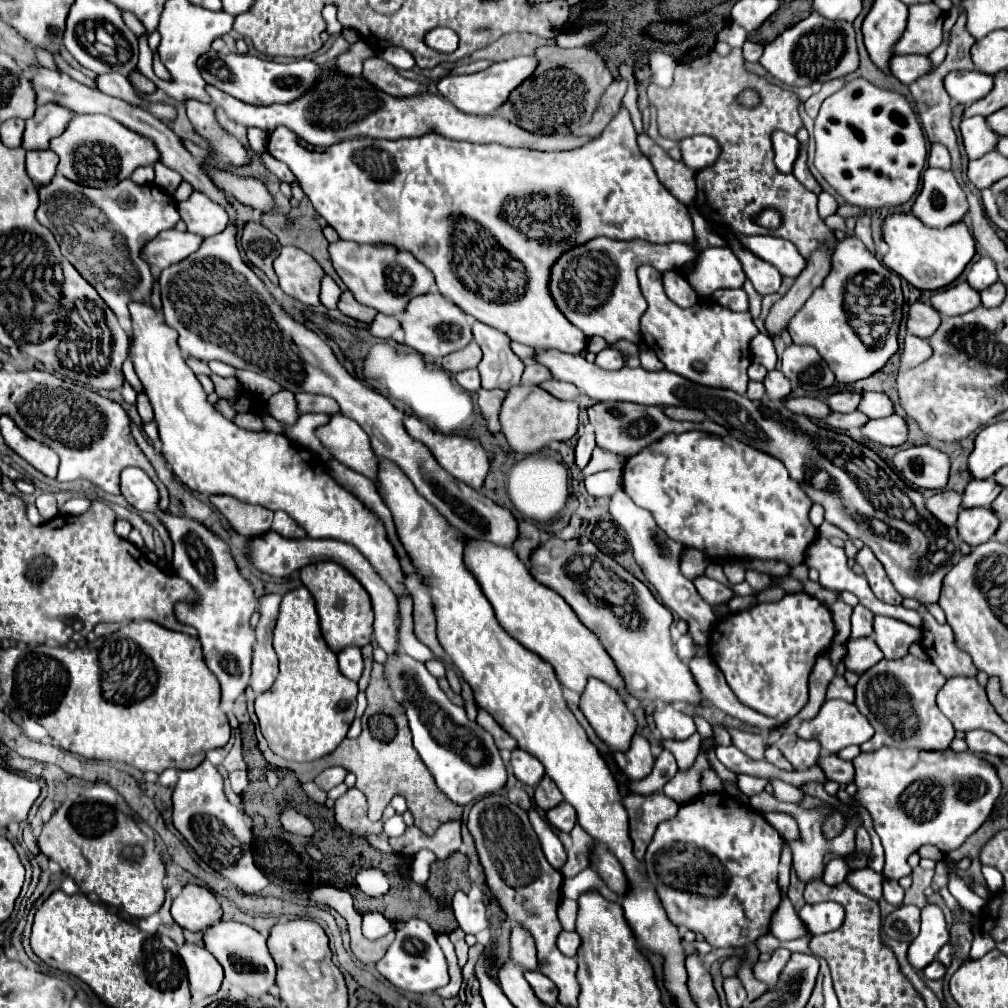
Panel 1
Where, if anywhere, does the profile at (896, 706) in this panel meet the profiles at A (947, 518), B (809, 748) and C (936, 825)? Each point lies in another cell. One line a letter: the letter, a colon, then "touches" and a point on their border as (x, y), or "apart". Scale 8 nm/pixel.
A: apart
B: apart
C: touches (904, 749)

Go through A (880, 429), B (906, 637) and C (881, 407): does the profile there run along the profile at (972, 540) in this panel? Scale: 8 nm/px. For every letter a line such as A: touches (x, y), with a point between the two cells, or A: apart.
A: apart
B: apart
C: apart

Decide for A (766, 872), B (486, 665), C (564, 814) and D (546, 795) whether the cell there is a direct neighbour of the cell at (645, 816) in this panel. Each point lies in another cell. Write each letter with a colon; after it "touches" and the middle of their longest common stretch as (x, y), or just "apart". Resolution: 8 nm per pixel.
A: touches (655, 830)
B: touches (628, 830)
C: apart
D: apart

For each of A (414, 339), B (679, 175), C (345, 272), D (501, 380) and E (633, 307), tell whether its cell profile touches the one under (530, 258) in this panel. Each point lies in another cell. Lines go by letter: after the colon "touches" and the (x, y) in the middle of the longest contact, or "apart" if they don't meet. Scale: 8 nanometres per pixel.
A: touches (453, 303)
B: touches (657, 175)
C: touches (399, 249)
D: touches (493, 327)
E: touches (618, 240)

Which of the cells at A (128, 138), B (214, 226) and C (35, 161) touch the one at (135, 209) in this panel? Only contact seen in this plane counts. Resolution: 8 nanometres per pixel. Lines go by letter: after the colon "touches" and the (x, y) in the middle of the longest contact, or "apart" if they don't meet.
A: touches (89, 185)
B: touches (178, 211)
C: touches (49, 182)

